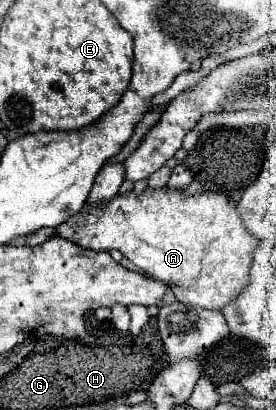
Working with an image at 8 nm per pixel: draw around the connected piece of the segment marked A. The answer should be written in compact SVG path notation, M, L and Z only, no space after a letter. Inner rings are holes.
M167 185L159 189L145 189L139 195L135 191L117 193L113 199L101 205L85 203L75 217L55 227L55 235L93 251L117 249L137 269L159 281L171 283L177 301L203 309L223 309L229 301L235 301L239 297L239 293L249 285L253 251L259 245L259 239L245 229L235 203L225 193L203 191L185 195L183 189L171 189Z

